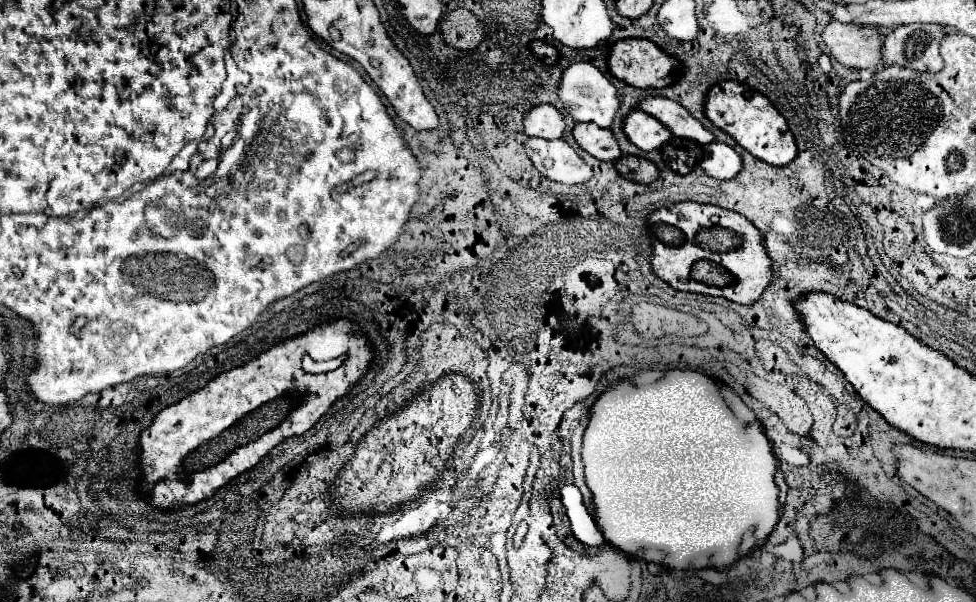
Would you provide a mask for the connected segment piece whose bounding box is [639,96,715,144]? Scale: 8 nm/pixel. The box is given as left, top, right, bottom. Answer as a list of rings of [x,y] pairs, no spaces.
[[[655,96],[655,98],[643,100],[639,104],[639,108],[643,112],[649,112],[651,116],[655,116],[657,120],[661,120],[679,138],[697,140],[699,144],[715,142],[713,132],[709,132],[695,116],[691,116],[691,112],[687,112],[681,104],[677,104],[673,100]]]

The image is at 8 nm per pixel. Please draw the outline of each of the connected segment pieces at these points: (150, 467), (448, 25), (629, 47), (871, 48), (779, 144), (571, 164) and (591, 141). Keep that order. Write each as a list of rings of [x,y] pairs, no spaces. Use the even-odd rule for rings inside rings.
[[[337,320],[333,324],[325,324],[313,328],[311,332],[289,338],[283,344],[263,352],[255,360],[227,370],[215,376],[205,388],[193,392],[181,402],[163,408],[155,422],[143,430],[141,434],[141,468],[143,468],[143,484],[153,486],[153,504],[159,508],[175,508],[183,504],[195,504],[203,498],[209,498],[215,490],[225,486],[231,478],[243,474],[253,468],[273,446],[281,440],[303,434],[309,430],[327,410],[329,406],[341,398],[349,388],[367,372],[369,362],[373,358],[371,346],[363,334],[355,334],[357,326],[349,320]],[[309,354],[313,360],[331,360],[339,356],[347,356],[343,364],[325,374],[307,374],[301,370],[301,358]]]
[[[457,8],[439,22],[445,42],[459,50],[475,50],[484,39],[483,24],[465,8]]]
[[[627,38],[627,40],[619,40],[611,46],[609,50],[609,72],[631,84],[631,86],[637,86],[637,88],[667,88],[673,84],[673,78],[669,76],[671,68],[673,66],[681,66],[681,62],[667,54],[665,50],[657,48],[657,44],[653,44],[651,40],[645,40],[645,38]]]
[[[829,22],[821,34],[833,58],[847,68],[875,70],[883,64],[883,40],[877,28]]]
[[[721,80],[719,84],[715,84],[711,92],[707,92],[705,114],[715,126],[731,134],[737,140],[737,144],[749,150],[755,158],[765,160],[773,166],[787,166],[799,154],[795,138],[787,126],[787,120],[781,116],[781,112],[771,104],[767,96],[763,96],[761,92],[753,90],[743,82]]]
[[[531,138],[527,142],[527,156],[541,174],[553,174],[563,184],[583,184],[591,180],[591,168],[565,140]]]
[[[577,124],[573,136],[583,150],[603,162],[615,162],[619,156],[623,156],[619,142],[611,130],[603,130],[595,124]]]

